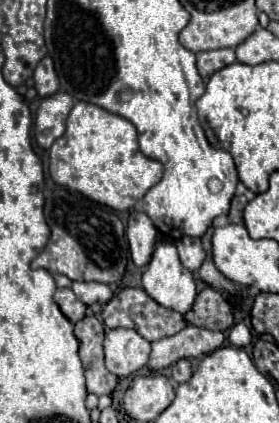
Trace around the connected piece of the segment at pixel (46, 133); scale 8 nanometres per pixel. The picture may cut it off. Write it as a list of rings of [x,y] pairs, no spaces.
[[[65,91],[43,97],[37,117],[35,117],[35,139],[43,149],[49,149],[51,143],[65,133],[65,121],[73,107],[73,97]]]

